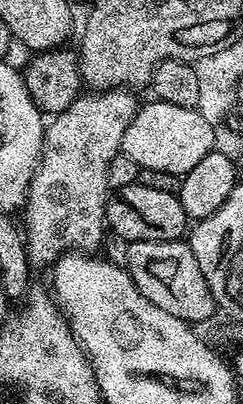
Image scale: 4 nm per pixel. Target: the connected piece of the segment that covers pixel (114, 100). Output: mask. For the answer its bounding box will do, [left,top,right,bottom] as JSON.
[23,89,138,267]

